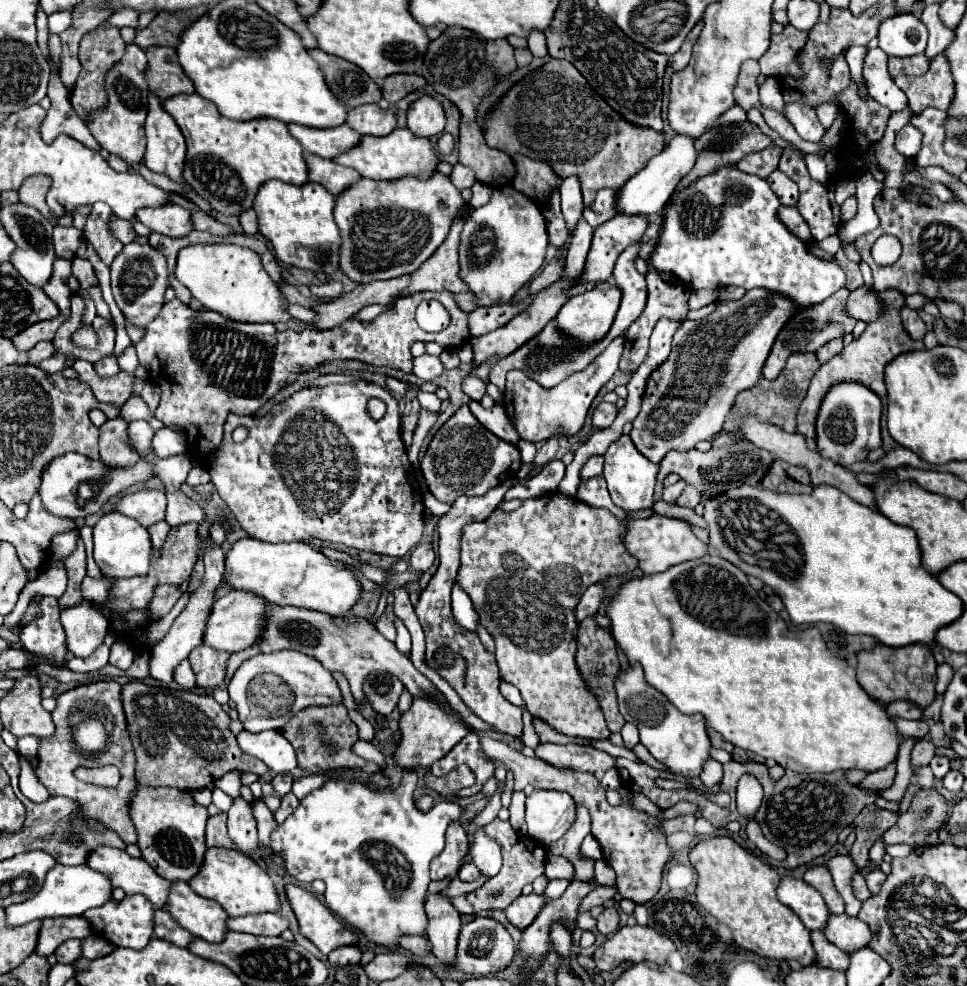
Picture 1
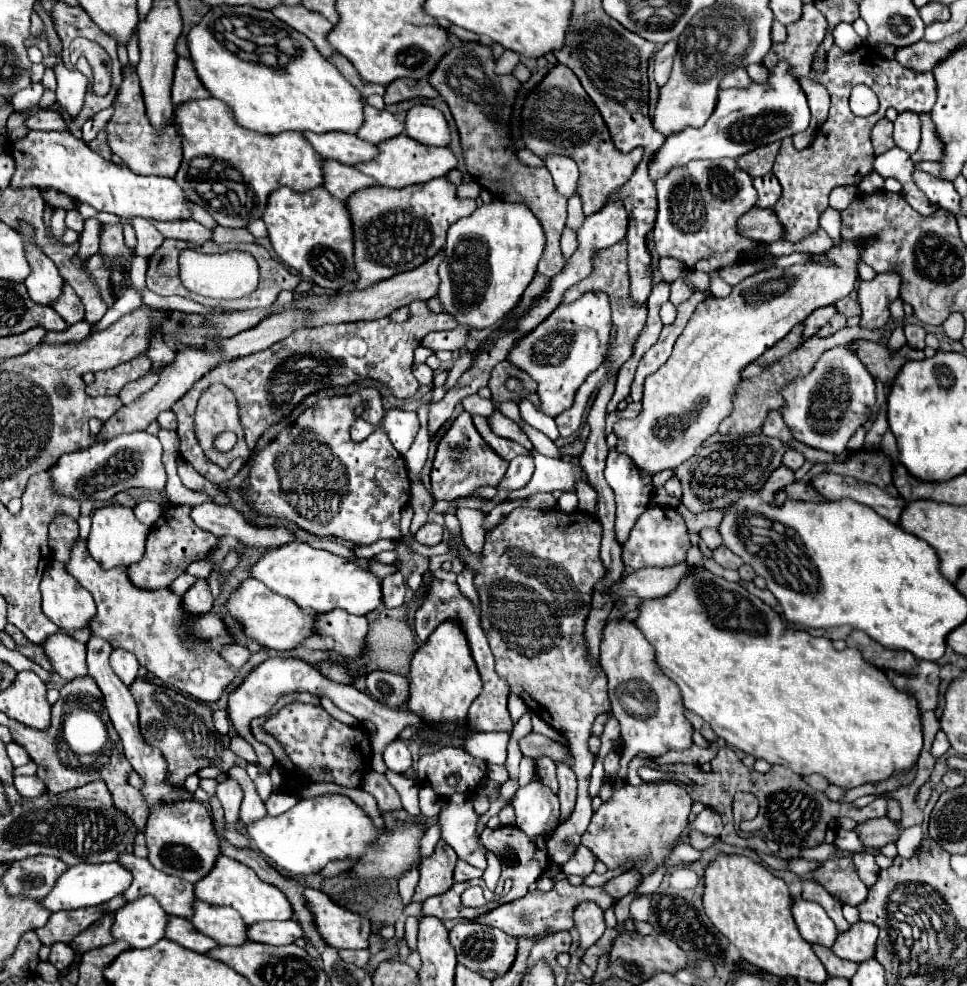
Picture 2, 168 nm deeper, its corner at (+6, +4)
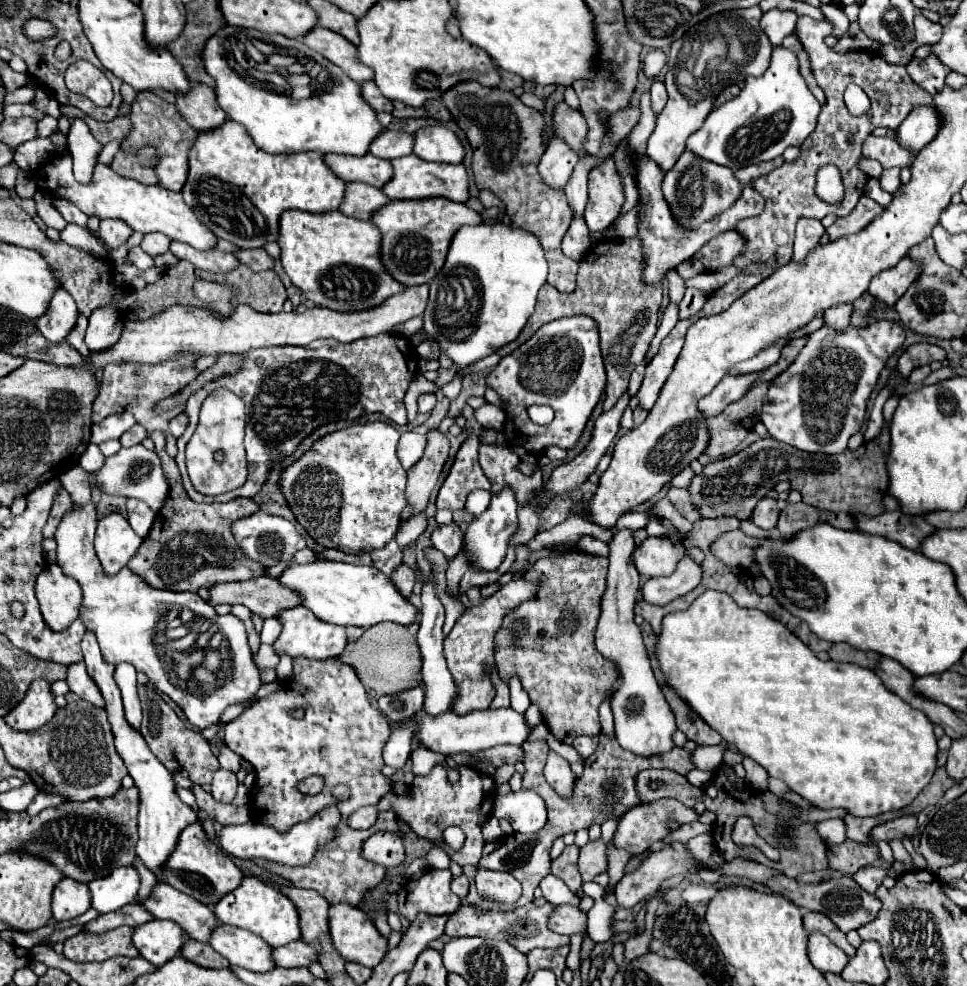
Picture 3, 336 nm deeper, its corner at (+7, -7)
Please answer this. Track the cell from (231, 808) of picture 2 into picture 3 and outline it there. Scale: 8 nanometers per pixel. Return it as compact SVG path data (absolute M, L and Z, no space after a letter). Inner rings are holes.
M218 769L214 773L214 781L212 781L212 797L220 803L232 803L232 799L236 797L236 775L226 771L226 769Z

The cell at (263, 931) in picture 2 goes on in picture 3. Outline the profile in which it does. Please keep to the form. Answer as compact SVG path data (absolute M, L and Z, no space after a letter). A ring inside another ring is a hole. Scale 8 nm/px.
M298 939L298 941L286 943L284 947L276 947L272 951L272 957L280 967L308 967L310 963L316 961L316 951Z

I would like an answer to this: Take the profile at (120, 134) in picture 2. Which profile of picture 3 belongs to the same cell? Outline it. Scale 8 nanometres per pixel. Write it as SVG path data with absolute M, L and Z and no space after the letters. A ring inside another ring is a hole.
M142 91L136 95L130 111L130 121L132 121L132 131L122 139L120 149L122 151L140 151L142 147L152 145L156 149L156 165L154 173L158 177L158 185L170 191L180 191L186 173L188 173L188 147L194 145L196 139L196 129L192 129L176 111L174 103L168 99L164 101L158 93L154 91Z

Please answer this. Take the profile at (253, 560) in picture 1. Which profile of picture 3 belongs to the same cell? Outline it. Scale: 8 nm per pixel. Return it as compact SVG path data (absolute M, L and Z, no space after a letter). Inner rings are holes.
M314 561L306 565L292 563L282 571L278 581L292 589L292 593L300 597L300 603L326 623L368 629L382 621L394 621L400 625L416 621L416 607L396 591L390 577L374 567L358 567L340 561Z

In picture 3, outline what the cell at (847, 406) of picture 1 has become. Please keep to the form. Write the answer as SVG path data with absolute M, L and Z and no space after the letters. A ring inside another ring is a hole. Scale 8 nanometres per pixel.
M876 321L868 327L846 327L844 331L834 331L830 327L820 327L810 333L806 347L796 357L796 361L774 379L764 399L764 409L760 421L768 427L768 433L806 453L838 455L846 451L848 439L860 431L866 415L866 401L878 381L886 359L904 343L904 329L892 321Z

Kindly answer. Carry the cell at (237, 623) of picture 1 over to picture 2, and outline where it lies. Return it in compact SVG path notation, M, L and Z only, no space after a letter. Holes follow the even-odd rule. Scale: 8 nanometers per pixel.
M255 578L245 580L229 598L227 602L229 612L241 620L245 632L255 638L261 646L273 648L273 650L293 650L297 648L305 638L315 636L315 614L303 612L293 600L279 596L271 592L265 584L261 584Z

